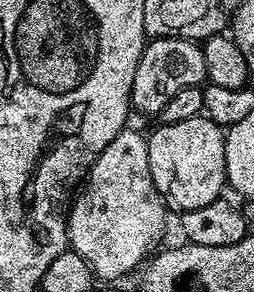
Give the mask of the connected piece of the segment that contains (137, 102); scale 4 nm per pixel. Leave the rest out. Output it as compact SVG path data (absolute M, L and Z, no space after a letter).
M155 38L146 41L145 51L139 60L139 68L135 68L135 80L131 84L129 97L132 109L141 114L160 115L161 110L175 96L175 92L183 92L183 88L201 86L206 81L205 77L205 52L194 39L191 38Z

